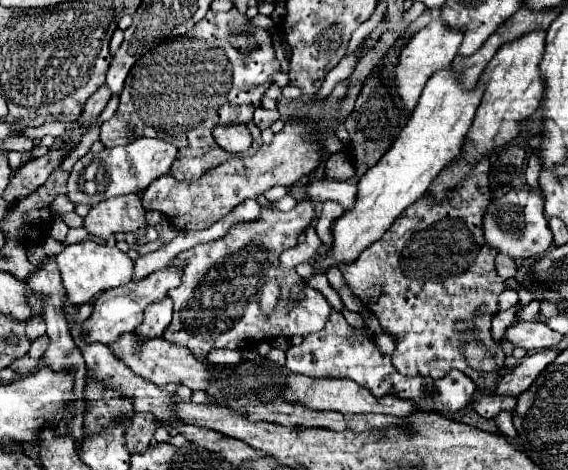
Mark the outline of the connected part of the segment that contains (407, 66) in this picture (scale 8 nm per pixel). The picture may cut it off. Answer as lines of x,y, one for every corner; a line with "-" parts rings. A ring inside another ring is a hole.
440,18
432,20
424,30
416,32
410,42
404,46
404,50
400,52
398,64
396,64
396,74
394,74
394,82
398,88
398,96
404,102
404,108
408,112
412,112
418,104
418,98
428,82
428,76
432,76
436,70
442,70
444,66
450,66
450,62
454,60
454,56
458,54
458,46
462,42
462,32
456,30
448,30

